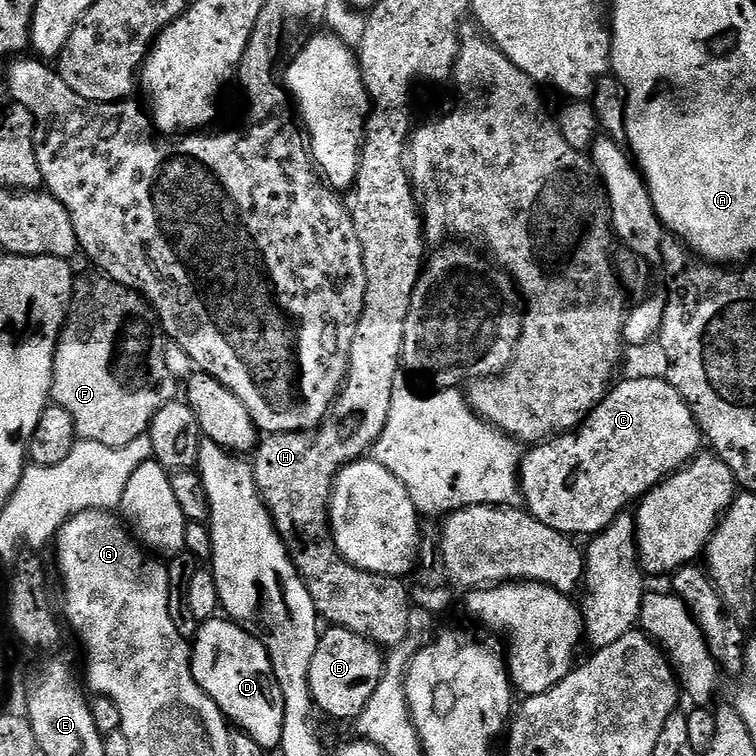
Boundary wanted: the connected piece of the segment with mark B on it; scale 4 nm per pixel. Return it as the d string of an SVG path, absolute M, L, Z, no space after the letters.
M325 627L320 633L309 672L310 694L315 707L336 720L355 721L382 682L385 659L380 645L345 628Z

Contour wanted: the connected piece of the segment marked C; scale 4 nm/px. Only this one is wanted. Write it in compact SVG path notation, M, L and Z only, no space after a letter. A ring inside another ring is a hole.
M621 379L579 428L523 453L523 507L550 530L591 538L610 526L627 504L643 500L655 484L701 455L700 440L702 444L690 406L667 379Z

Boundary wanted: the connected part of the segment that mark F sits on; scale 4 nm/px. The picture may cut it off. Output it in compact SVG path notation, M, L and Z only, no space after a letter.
M77 275L72 286L72 302L54 354L50 400L74 418L74 430L79 439L117 448L147 433L154 414L158 414L166 402L177 399L178 381L166 367L166 340L158 334L158 321L151 304L140 293L106 275L91 275Z

